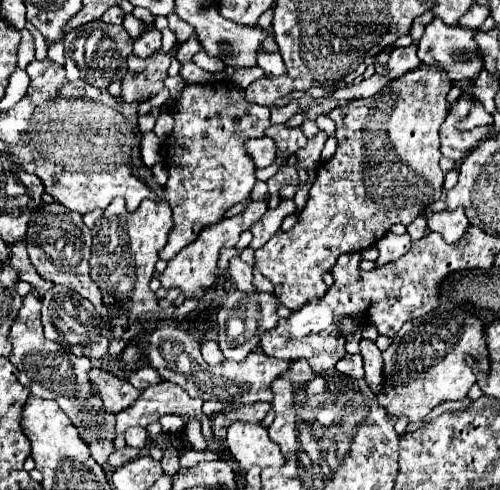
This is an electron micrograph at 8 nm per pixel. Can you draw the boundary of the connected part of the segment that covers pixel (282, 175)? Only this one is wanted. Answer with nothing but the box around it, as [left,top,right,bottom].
[267,165,298,209]

